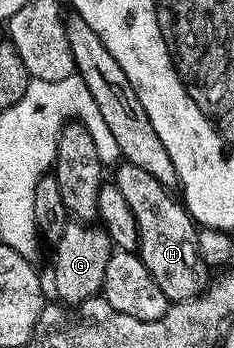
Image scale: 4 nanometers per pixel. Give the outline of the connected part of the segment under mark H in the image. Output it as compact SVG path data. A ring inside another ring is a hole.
M119 164L119 169L112 176L113 185L120 189L128 203L138 228L137 254L144 267L156 279L160 291L164 291L167 302L187 301L199 297L208 284L208 267L198 254L199 226L196 224L185 204L174 197L167 186L161 185L148 171L135 165Z

